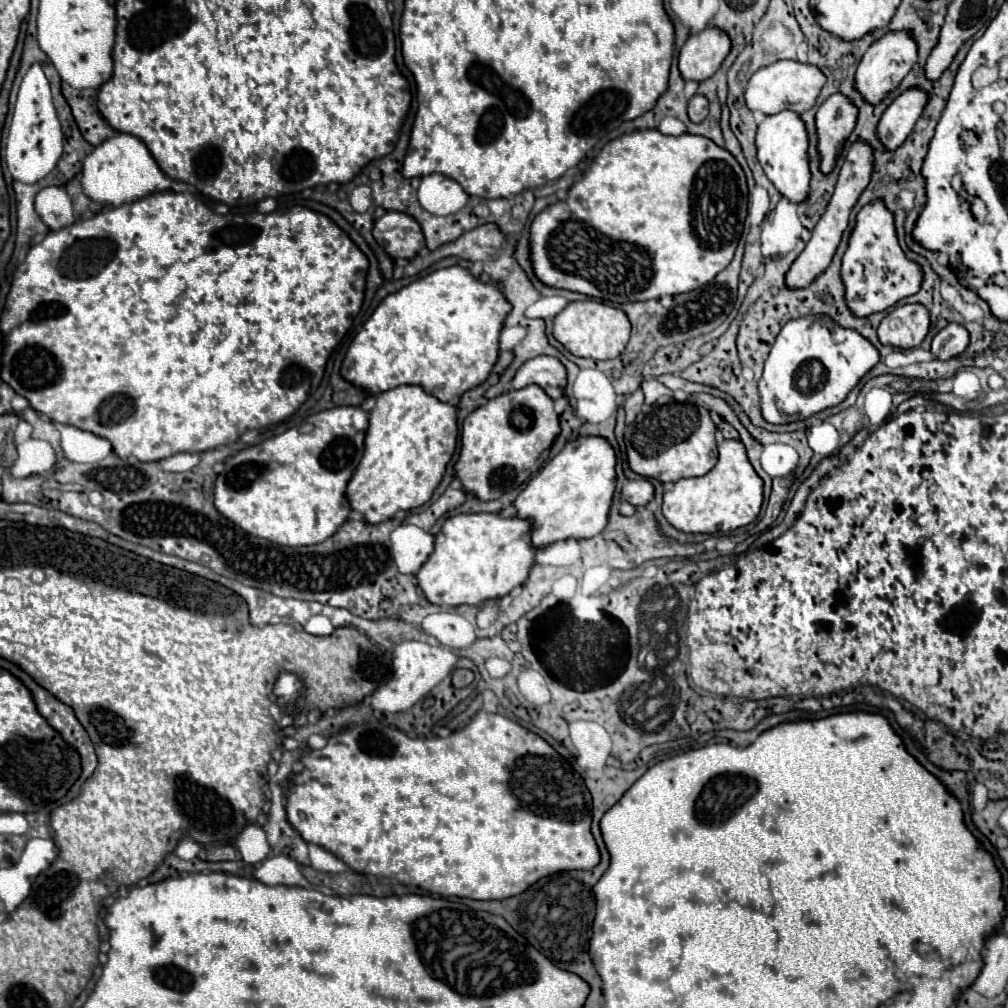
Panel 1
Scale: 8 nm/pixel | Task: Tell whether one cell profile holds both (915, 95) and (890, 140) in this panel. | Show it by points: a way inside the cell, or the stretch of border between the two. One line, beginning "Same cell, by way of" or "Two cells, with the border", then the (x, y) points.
Same cell, by way of (909, 120)

